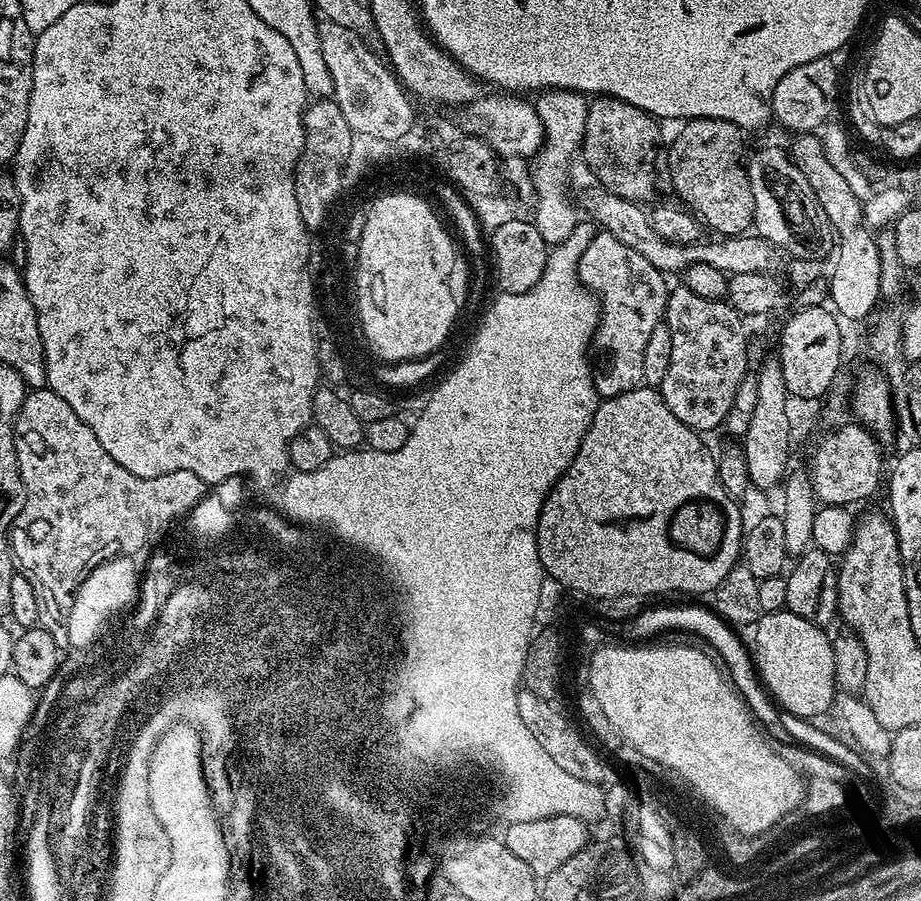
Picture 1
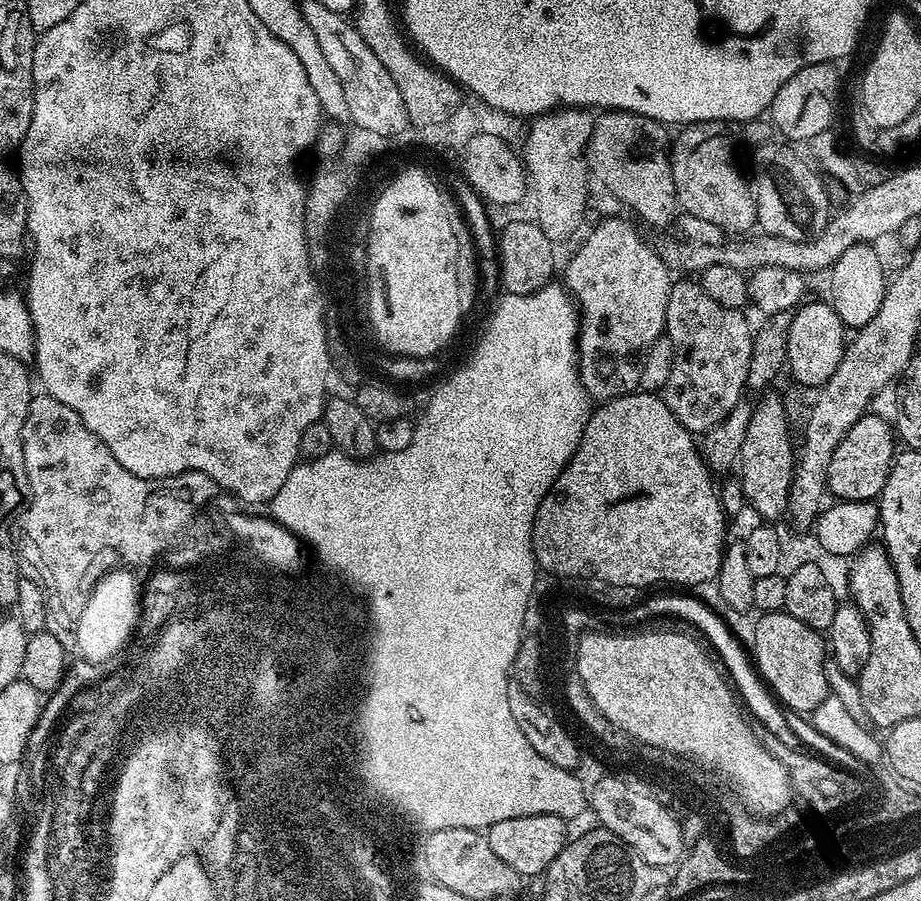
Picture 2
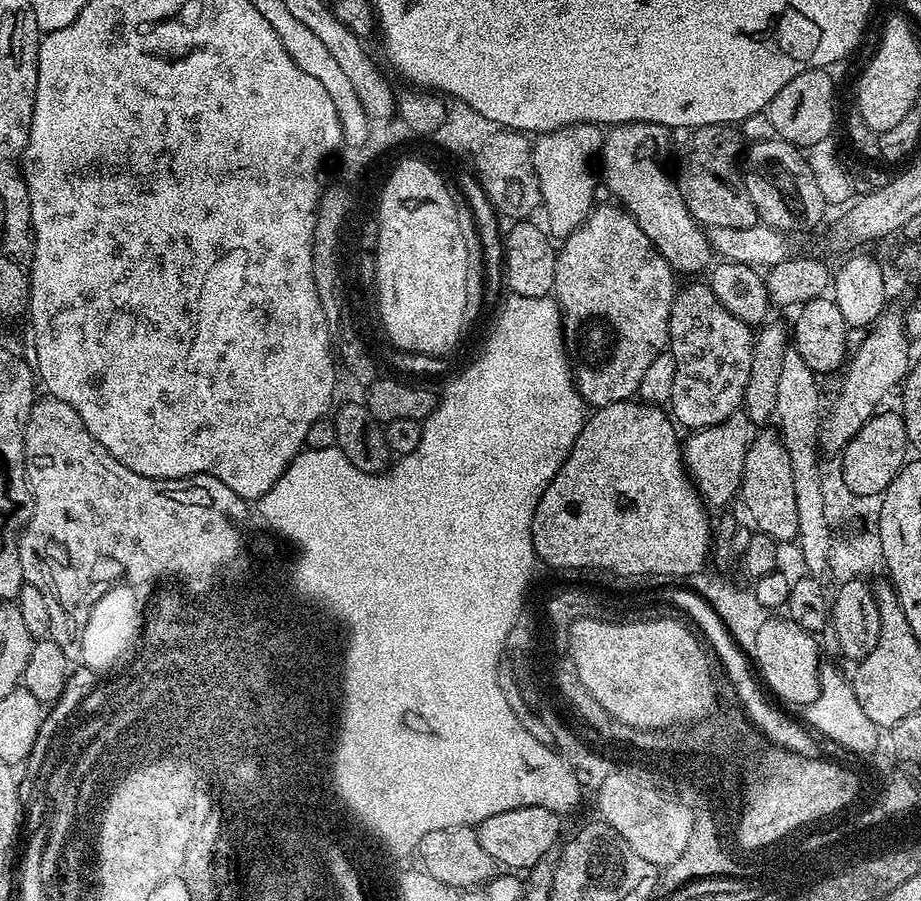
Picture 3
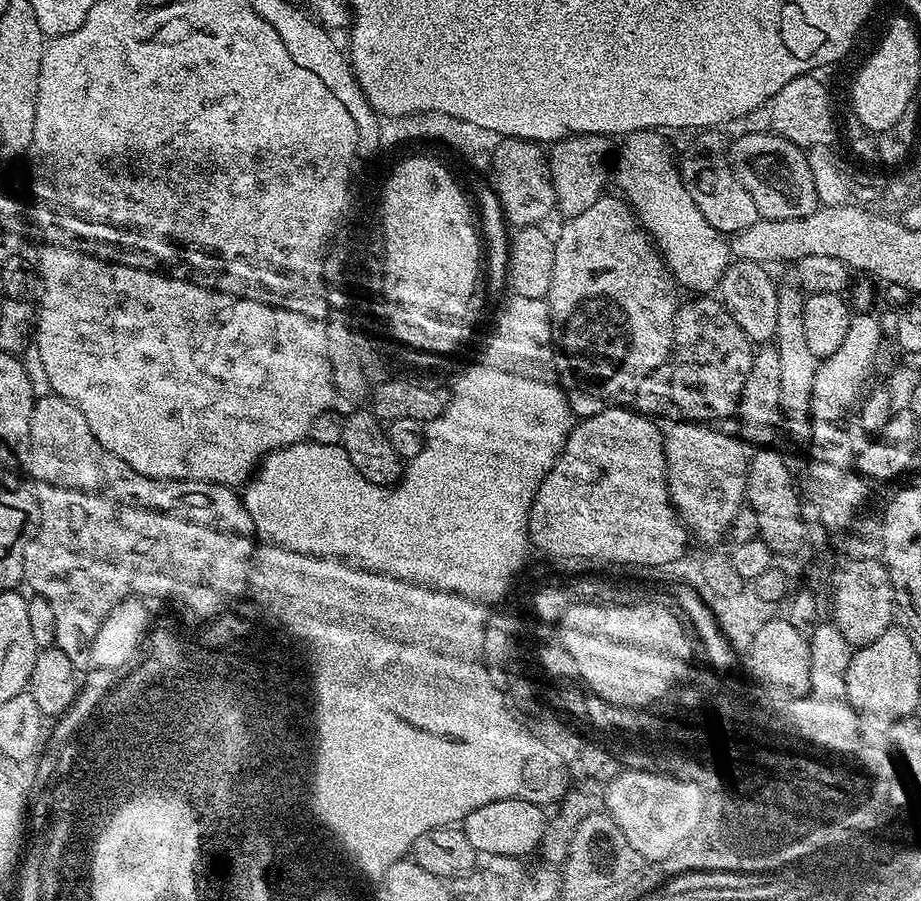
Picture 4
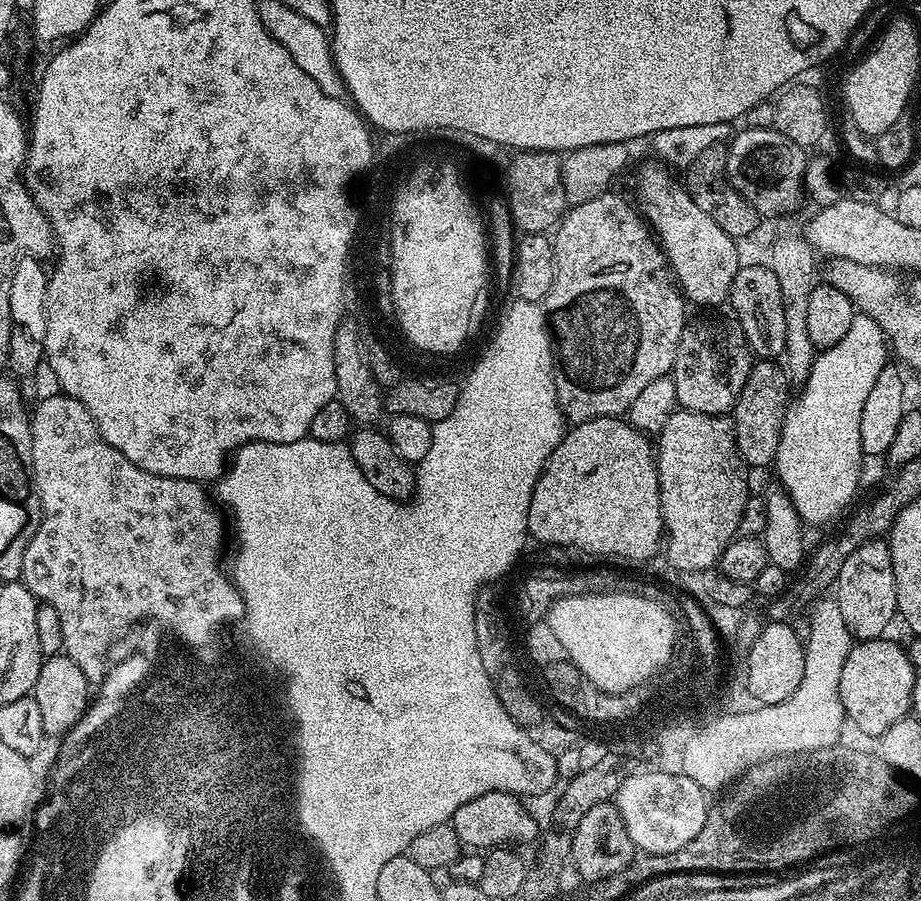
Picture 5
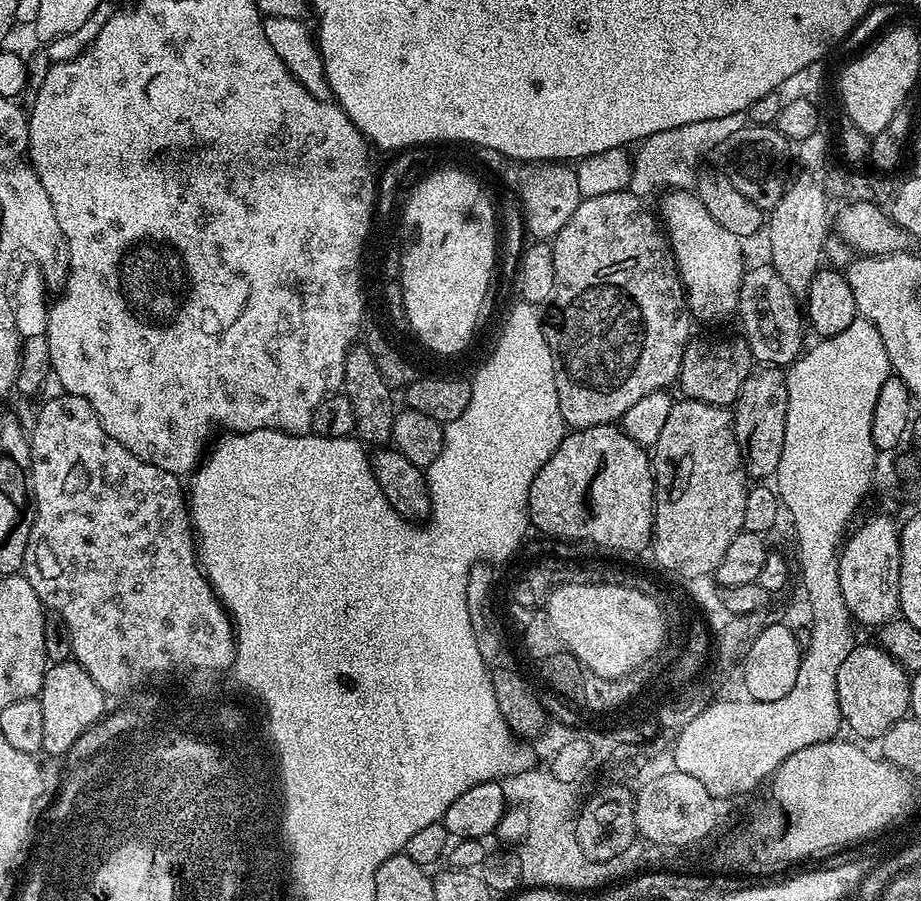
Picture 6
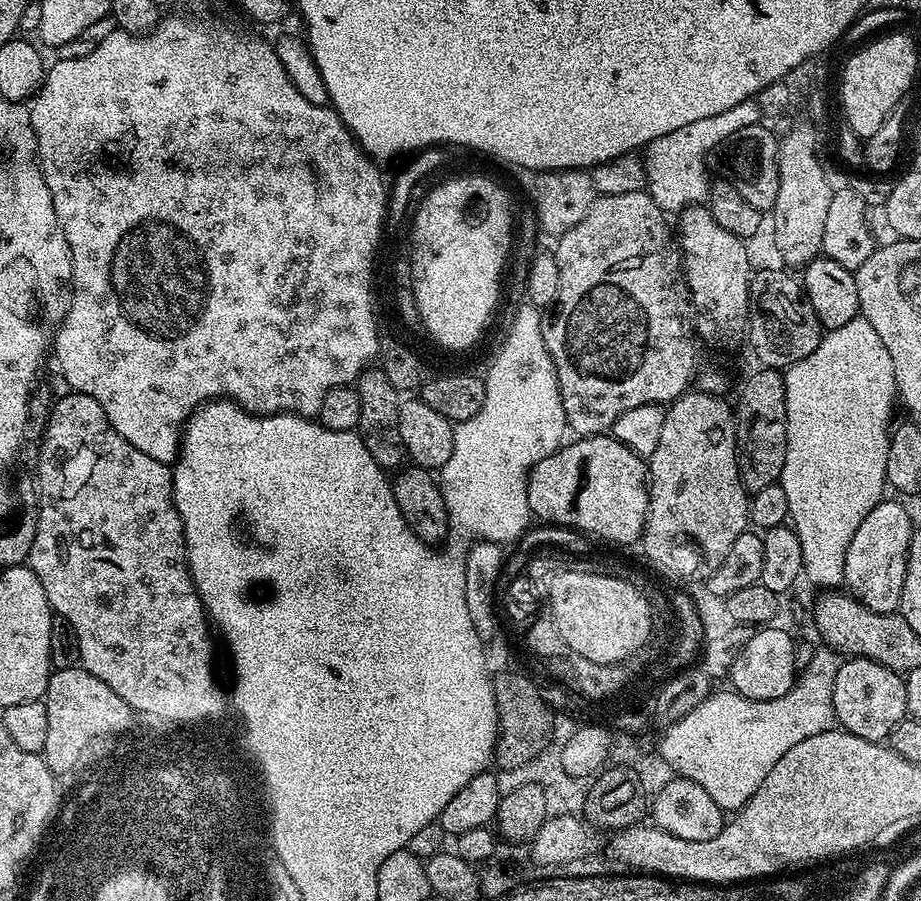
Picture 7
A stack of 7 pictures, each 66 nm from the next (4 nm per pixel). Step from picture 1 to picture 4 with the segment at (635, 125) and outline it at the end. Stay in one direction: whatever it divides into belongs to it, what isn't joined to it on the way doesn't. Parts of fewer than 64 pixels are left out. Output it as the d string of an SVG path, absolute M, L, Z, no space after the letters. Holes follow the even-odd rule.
M649 130L623 137L615 153L616 184L629 208L636 213L640 227L663 256L673 281L681 289L689 288L692 294L712 294L719 289L722 274L730 263L730 244L725 233L714 230L702 218L702 210L686 194L677 157L672 157L672 148L664 136L667 135L663 131Z

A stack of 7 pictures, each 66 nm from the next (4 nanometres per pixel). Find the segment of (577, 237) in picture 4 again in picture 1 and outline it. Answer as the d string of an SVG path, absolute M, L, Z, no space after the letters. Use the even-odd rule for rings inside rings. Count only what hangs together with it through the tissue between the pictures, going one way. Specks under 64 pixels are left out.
M603 230L597 231L596 237L586 246L582 258L578 262L578 274L583 282L600 301L600 325L596 327L596 333L592 339L590 359L592 362L592 381L596 387L596 393L601 398L626 394L630 390L641 387L644 384L642 378L642 358L646 351L646 341L650 339L650 333L654 326L658 326L665 319L670 284L667 284L665 273L650 266L638 250L630 250L626 242L618 242L614 234Z

